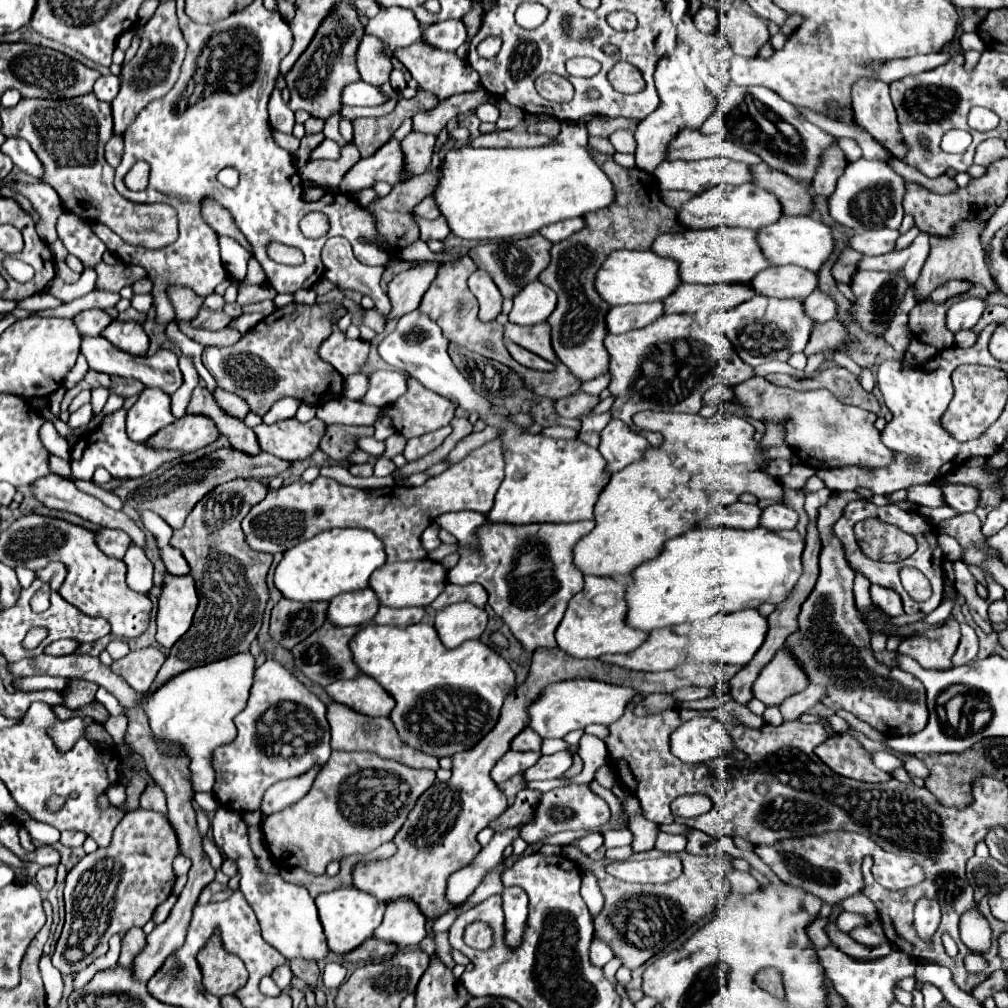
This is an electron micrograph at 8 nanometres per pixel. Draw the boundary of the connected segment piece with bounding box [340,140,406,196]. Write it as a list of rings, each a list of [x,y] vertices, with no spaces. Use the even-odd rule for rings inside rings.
[[[388,140],[380,150],[376,150],[368,158],[360,158],[342,178],[340,190],[344,194],[356,194],[362,188],[370,188],[374,182],[388,182],[396,184],[404,176],[402,172],[402,154],[400,142]]]

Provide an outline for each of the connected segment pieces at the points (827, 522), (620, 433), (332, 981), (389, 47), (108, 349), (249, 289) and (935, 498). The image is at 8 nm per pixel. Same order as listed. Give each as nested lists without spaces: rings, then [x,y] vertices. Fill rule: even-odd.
[[[834,492],[830,500],[820,508],[816,522],[822,542],[820,578],[808,600],[802,604],[798,628],[788,638],[788,646],[800,658],[810,682],[828,686],[828,694],[826,698],[822,698],[828,708],[848,710],[856,718],[868,722],[872,728],[888,736],[916,734],[926,726],[928,720],[924,686],[912,674],[900,670],[898,666],[884,666],[872,656],[870,630],[860,622],[860,614],[852,598],[854,574],[848,562],[844,562],[840,540],[836,540],[832,534],[832,522],[840,518],[844,506],[850,500],[860,498],[862,496],[858,496],[856,492]]]
[[[610,420],[608,426],[600,432],[598,450],[606,460],[606,472],[610,476],[626,468],[628,464],[642,460],[648,448],[650,448],[650,442],[640,432],[630,430],[620,420]]]
[[[339,963],[327,964],[323,971],[323,983],[327,989],[338,988],[346,977],[346,969]]]
[[[396,6],[380,10],[374,18],[370,18],[364,32],[382,40],[384,54],[388,58],[392,58],[398,48],[412,46],[422,34],[414,14],[410,10],[400,10]]]
[[[82,336],[82,348],[80,350],[86,356],[90,368],[96,372],[104,372],[110,376],[122,376],[122,378],[136,378],[146,388],[160,388],[162,392],[166,392],[170,396],[182,384],[182,374],[178,368],[178,356],[170,349],[160,349],[150,357],[132,356],[132,354],[126,354],[122,350],[116,350],[116,346],[112,346],[104,336],[98,336],[98,338],[90,338],[90,336],[84,338]]]
[[[242,286],[238,292],[238,304],[240,306],[248,306],[248,304],[258,304],[266,298],[274,298],[276,292],[270,286]]]
[[[934,484],[910,486],[908,500],[914,504],[924,504],[924,506],[944,506],[944,502],[940,498],[940,488],[936,488]]]

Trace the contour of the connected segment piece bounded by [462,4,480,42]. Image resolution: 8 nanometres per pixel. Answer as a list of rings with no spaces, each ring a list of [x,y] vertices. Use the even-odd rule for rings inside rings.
[[[476,4],[476,10],[472,10],[472,14],[466,14],[466,18],[462,20],[464,24],[466,24],[466,32],[468,32],[468,42],[476,36],[476,32],[478,32],[478,28],[480,28],[480,8],[478,8],[478,4]]]

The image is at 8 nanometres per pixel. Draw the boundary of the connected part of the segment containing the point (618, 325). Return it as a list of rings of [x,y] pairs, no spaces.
[[[662,302],[620,304],[608,310],[606,330],[608,334],[626,334],[636,328],[644,328],[662,316]]]

